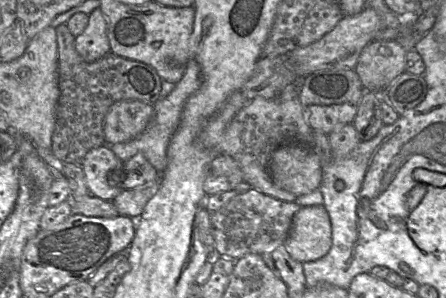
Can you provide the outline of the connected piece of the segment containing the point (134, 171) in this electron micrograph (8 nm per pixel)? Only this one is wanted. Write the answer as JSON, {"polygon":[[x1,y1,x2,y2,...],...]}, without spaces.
{"polygon":[[137,153,123,163,124,170,108,173,111,185,119,185,123,190,141,187,146,183,159,180,161,174,147,161,142,153]]}

